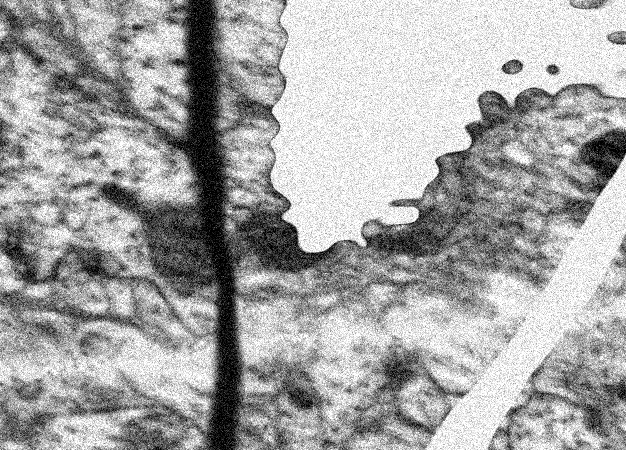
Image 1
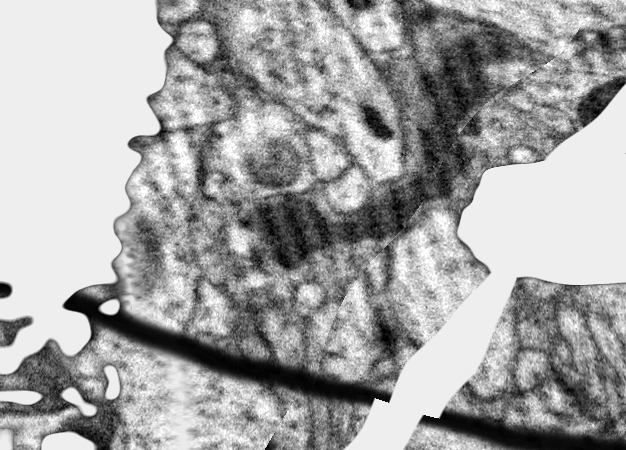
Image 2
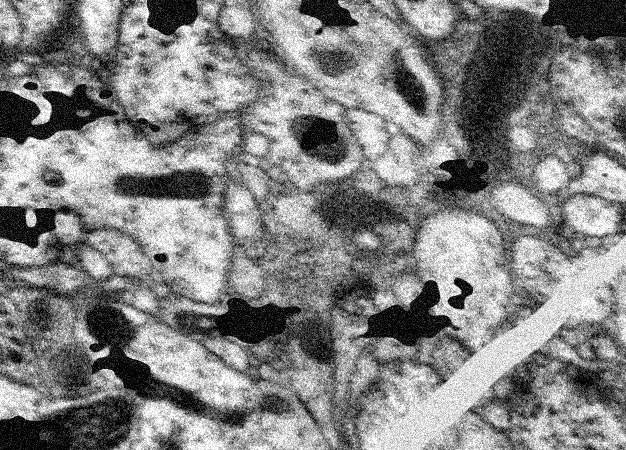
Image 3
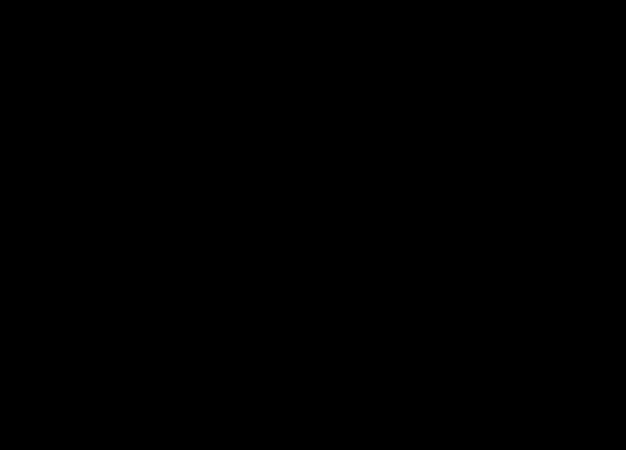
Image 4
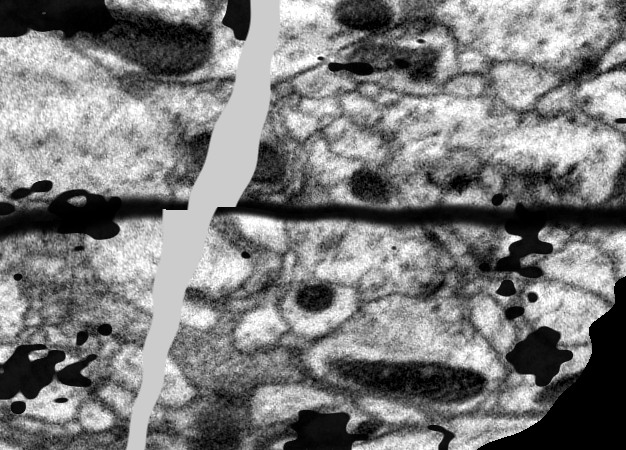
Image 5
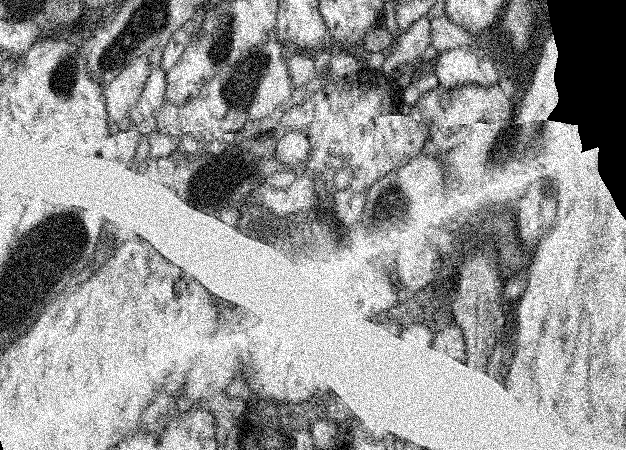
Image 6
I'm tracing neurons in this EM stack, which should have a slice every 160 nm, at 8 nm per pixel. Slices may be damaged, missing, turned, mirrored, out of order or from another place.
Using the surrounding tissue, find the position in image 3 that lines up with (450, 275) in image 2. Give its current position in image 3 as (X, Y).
(482, 286)

